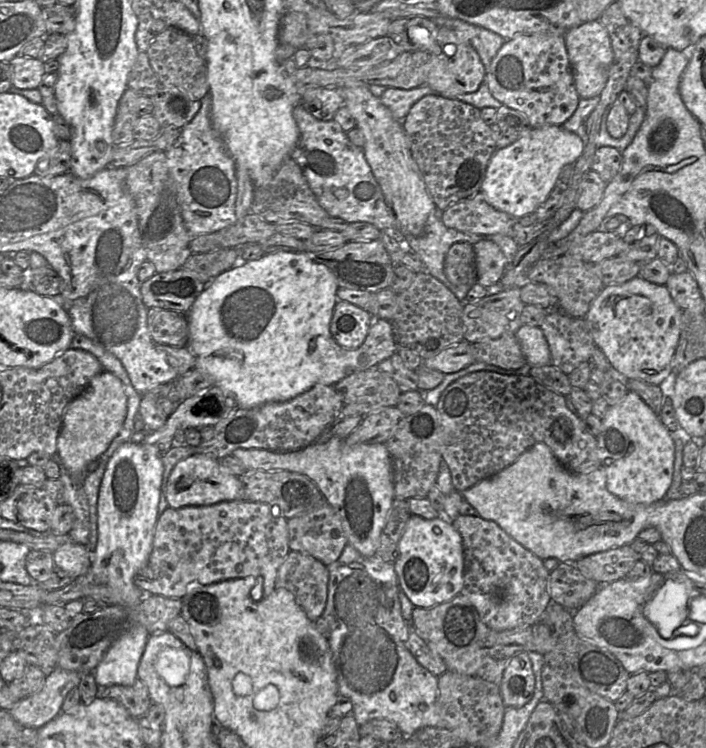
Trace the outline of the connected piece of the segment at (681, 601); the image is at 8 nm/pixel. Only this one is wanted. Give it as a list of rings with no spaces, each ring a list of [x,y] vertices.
[[[666,580],[645,604],[643,614],[654,625],[661,637],[670,639],[674,631],[686,621],[689,601],[689,589],[685,583]]]

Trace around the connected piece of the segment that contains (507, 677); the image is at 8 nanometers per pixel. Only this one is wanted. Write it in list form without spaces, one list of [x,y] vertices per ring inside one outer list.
[[[527,652],[515,654],[507,663],[500,692],[506,707],[520,708],[527,704],[533,696],[535,676]]]

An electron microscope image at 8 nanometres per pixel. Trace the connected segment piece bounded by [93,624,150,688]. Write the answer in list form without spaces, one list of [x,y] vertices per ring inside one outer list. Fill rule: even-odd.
[[[132,624],[105,652],[93,671],[99,688],[131,686],[137,680],[140,659],[150,634],[140,624]]]

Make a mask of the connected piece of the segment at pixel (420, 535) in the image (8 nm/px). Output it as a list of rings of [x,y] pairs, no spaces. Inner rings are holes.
[[[411,515],[398,544],[394,562],[399,587],[411,603],[431,608],[460,594],[464,578],[464,550],[460,533],[443,516],[424,519]]]

